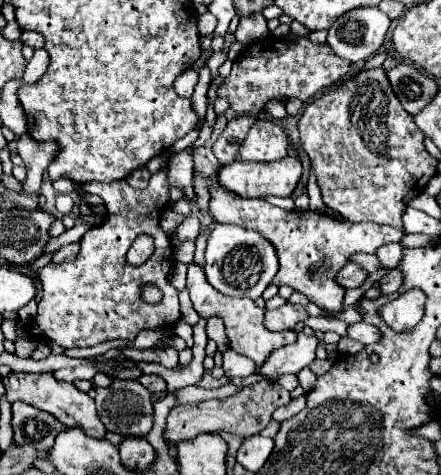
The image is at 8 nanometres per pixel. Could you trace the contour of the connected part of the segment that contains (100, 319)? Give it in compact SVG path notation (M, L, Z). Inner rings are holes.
M173 151L165 155L163 167L159 173L151 175L149 187L145 191L133 189L125 179L115 181L115 183L83 183L81 189L85 193L99 195L104 201L107 217L101 225L91 227L83 239L81 239L81 251L75 261L69 263L47 263L43 269L39 269L41 283L43 283L43 301L39 303L39 313L33 319L33 327L29 329L33 337L43 335L43 339L49 339L53 343L61 343L63 347L91 347L103 341L113 341L113 339L125 339L133 341L139 331L143 329L155 329L155 327L169 327L181 319L179 313L179 299L177 299L177 289L169 283L169 271L173 265L173 249L171 249L171 237L159 227L159 215L163 207L169 203L169 181L167 181L167 169L171 161ZM147 233L155 239L155 251L153 255L139 267L129 265L125 255L131 243L135 241L137 235ZM145 285L157 285L159 291L163 293L161 303L149 305L143 297L141 291Z

